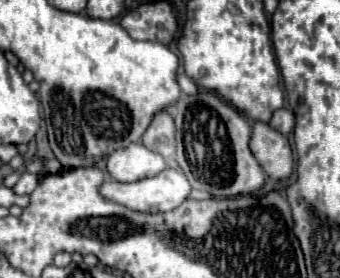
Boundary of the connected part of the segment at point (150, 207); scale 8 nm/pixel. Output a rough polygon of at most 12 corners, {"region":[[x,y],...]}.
{"region":[[180,169],[102,183],[102,197],[142,213],[164,213],[190,193]]}

